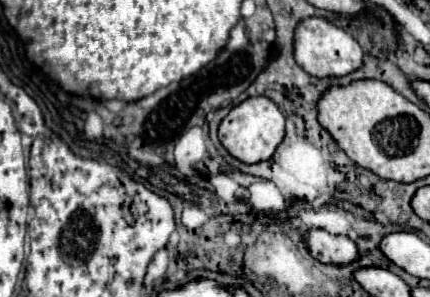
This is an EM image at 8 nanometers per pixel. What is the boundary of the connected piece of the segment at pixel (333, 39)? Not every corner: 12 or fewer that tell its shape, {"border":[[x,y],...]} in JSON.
{"border":[[323,17],[295,29],[295,61],[313,77],[363,67],[353,35]]}

